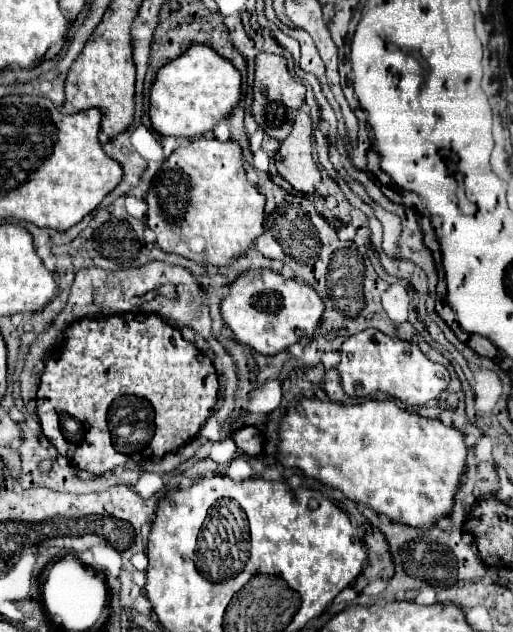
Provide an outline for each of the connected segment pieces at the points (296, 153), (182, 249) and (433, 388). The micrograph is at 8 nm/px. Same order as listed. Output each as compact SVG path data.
M305 108L295 114L293 130L287 140L279 144L279 150L275 154L275 166L277 172L297 190L303 194L315 192L315 186L321 182L319 166L311 154L313 124Z
M201 136L173 150L173 154L155 174L151 188L145 194L145 202L149 206L147 226L155 232L157 246L165 252L173 252L195 262L225 266L231 260L239 258L251 246L251 242L263 234L265 196L245 180L245 162L241 148L231 140L219 142L215 138Z
M367 328L345 338L339 354L341 362L337 366L337 372L341 376L341 386L349 396L355 398L383 392L409 406L423 406L439 398L439 394L449 384L447 368L443 364L431 362L415 342L393 340L375 328Z

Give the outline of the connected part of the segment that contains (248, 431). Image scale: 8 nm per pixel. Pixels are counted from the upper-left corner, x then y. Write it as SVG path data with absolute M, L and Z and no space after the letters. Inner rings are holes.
M245 426L245 428L239 428L231 434L235 446L239 450L243 450L247 456L257 456L261 454L261 448L263 448L263 440L259 438L257 434L257 428L251 428L251 426Z

